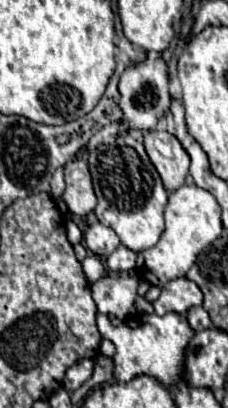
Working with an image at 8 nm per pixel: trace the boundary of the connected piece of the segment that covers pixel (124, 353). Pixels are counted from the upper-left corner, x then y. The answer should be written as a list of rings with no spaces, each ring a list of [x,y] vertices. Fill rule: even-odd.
[[[137,313],[135,317],[123,321],[119,327],[113,327],[105,315],[97,315],[97,327],[101,335],[113,341],[117,349],[113,357],[113,375],[117,381],[131,381],[137,375],[151,375],[163,385],[171,383],[171,379],[179,375],[179,359],[183,359],[183,347],[187,347],[193,335],[187,319],[175,313],[167,313],[163,317],[155,313]]]

